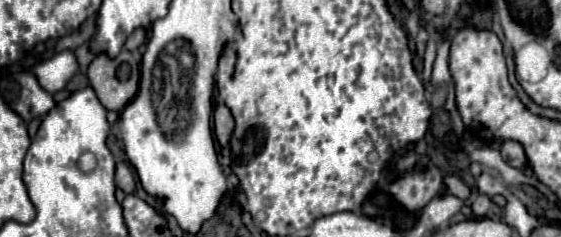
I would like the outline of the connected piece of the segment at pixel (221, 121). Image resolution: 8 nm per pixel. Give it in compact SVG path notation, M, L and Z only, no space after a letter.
M218 103L214 109L214 133L216 133L216 139L222 147L228 145L228 139L232 135L232 127L234 127L232 113L228 111L228 107L224 103Z

